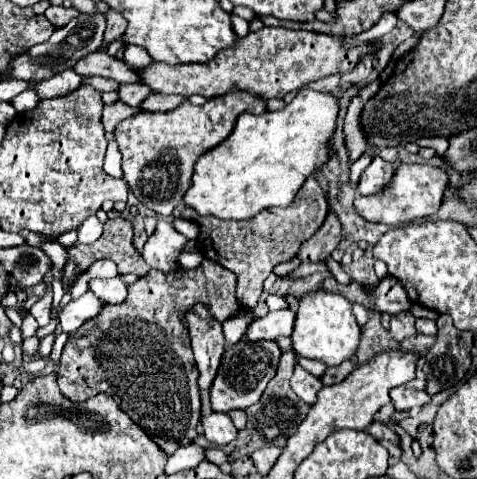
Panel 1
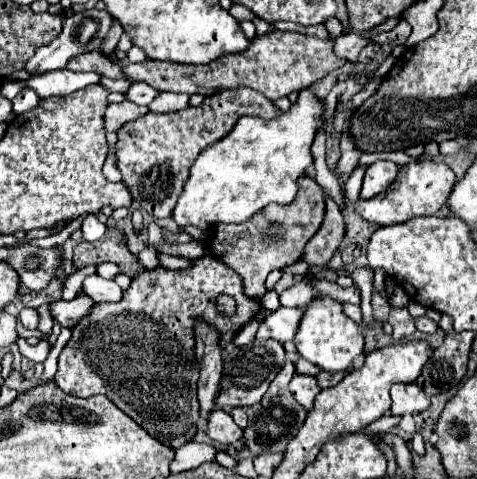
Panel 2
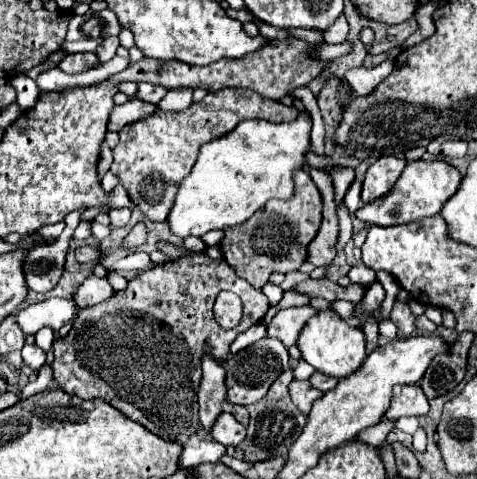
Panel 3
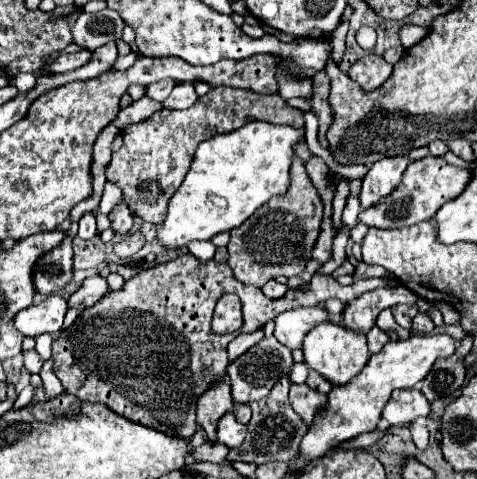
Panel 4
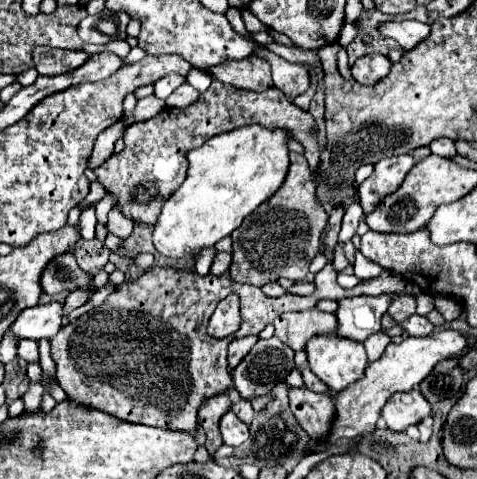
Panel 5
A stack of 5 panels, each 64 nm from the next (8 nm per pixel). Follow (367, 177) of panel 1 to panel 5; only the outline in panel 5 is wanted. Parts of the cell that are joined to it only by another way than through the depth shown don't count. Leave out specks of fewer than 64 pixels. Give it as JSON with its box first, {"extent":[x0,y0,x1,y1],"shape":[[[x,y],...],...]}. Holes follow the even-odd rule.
{"extent":[358,154,416,214],"shape":[[[402,154],[402,156],[392,156],[384,158],[374,166],[374,174],[360,184],[358,196],[360,196],[360,206],[364,214],[372,214],[372,210],[392,192],[400,188],[404,182],[406,174],[414,168],[416,160],[412,154]]]}

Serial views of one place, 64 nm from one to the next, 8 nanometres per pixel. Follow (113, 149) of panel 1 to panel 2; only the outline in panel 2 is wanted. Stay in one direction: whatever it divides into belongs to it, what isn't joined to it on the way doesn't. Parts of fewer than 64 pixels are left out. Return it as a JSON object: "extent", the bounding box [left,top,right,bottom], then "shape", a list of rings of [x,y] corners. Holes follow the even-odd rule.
{"extent":[104,152,122,182],"shape":[[[110,152],[108,158],[106,158],[106,162],[104,162],[104,176],[106,176],[108,182],[120,182],[120,180],[122,180],[122,176],[120,176],[120,172],[118,172],[118,168],[116,168],[114,152]]]}

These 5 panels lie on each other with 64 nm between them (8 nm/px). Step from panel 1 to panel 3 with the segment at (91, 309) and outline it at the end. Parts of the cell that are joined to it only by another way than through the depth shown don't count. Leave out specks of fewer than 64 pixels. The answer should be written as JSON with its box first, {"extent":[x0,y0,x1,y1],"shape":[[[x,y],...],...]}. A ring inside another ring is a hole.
{"extent":[16,298,76,334],"shape":[[[48,298],[44,302],[22,308],[16,314],[16,322],[24,334],[36,334],[42,328],[52,328],[58,332],[70,318],[74,318],[76,306],[68,298]]]}

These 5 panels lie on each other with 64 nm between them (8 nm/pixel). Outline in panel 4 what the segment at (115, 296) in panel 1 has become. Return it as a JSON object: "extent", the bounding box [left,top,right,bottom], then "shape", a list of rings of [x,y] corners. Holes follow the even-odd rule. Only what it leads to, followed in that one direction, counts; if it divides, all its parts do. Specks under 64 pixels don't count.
{"extent":[68,274,108,308],"shape":[[[100,274],[96,276],[90,276],[82,282],[82,286],[68,298],[68,306],[70,308],[90,308],[94,306],[102,296],[106,296],[108,292],[108,284],[106,284],[106,278],[102,278]]]}

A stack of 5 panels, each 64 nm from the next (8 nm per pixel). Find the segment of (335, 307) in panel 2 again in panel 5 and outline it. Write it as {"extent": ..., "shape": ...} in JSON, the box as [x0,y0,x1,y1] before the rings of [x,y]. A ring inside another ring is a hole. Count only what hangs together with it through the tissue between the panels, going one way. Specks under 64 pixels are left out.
{"extent":[306,336,368,394],"shape":[[[318,336],[318,338],[312,338],[312,340],[308,342],[306,354],[308,354],[310,370],[330,388],[332,394],[338,394],[338,392],[342,392],[348,384],[360,380],[360,378],[364,376],[366,366],[368,366],[364,346],[358,344],[358,342],[352,342],[352,340],[338,338],[338,336]]]}

